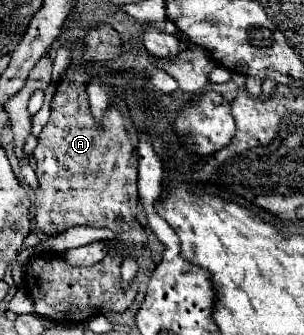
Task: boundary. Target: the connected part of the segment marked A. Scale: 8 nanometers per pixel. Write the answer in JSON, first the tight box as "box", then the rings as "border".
{"box":[33,25,147,247],"border":[[[99,25],[87,31],[83,37],[85,41],[85,51],[81,57],[81,63],[71,65],[65,75],[57,81],[57,91],[51,101],[51,117],[49,123],[43,127],[39,135],[39,145],[33,151],[35,157],[35,175],[39,181],[39,189],[35,195],[35,207],[37,207],[37,227],[47,233],[47,235],[57,235],[67,231],[69,227],[77,225],[89,225],[89,227],[109,227],[111,231],[117,233],[117,241],[125,245],[135,245],[141,247],[147,243],[147,233],[137,221],[137,205],[139,205],[139,195],[137,195],[137,163],[131,163],[137,153],[137,143],[139,143],[139,133],[135,131],[135,123],[131,121],[129,115],[129,105],[123,99],[117,99],[107,111],[101,121],[97,121],[91,115],[89,109],[89,99],[87,99],[87,83],[91,73],[85,71],[85,65],[89,63],[111,63],[117,61],[121,55],[121,41],[119,35],[113,27],[109,25]]]}

